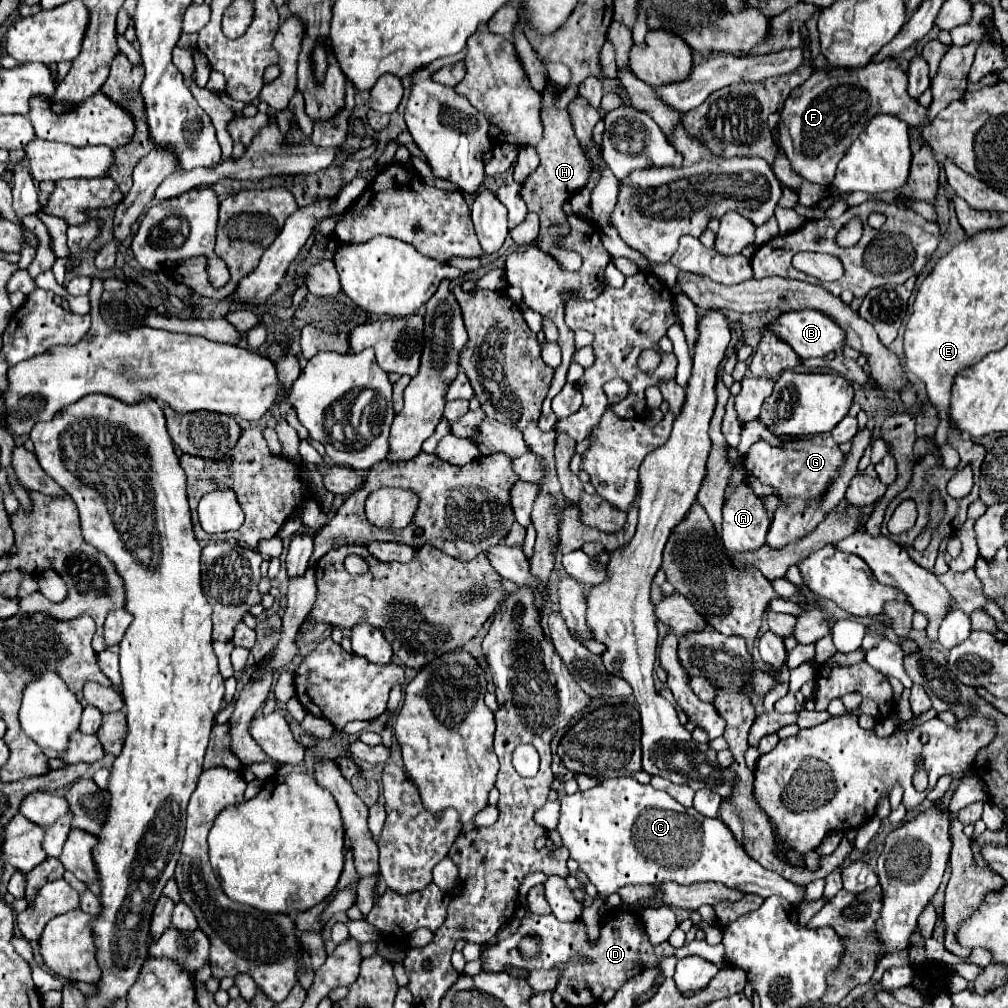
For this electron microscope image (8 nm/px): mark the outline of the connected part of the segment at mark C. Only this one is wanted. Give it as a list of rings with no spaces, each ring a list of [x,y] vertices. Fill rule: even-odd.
[[[631,776],[603,780],[585,792],[565,796],[557,830],[571,858],[577,860],[603,898],[627,884],[721,882],[727,888],[763,898],[779,894],[795,906],[807,902],[805,888],[751,860],[719,818],[701,816],[693,806],[685,808],[667,792],[659,792]]]

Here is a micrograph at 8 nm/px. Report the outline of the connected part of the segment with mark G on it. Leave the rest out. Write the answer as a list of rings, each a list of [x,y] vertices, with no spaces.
[[[829,432],[817,434],[813,438],[783,440],[781,446],[773,446],[767,440],[757,440],[745,454],[743,468],[761,484],[775,488],[779,496],[819,500],[819,496],[827,492],[827,486],[831,486],[831,480],[839,476],[839,468],[843,468],[843,452],[833,442]]]

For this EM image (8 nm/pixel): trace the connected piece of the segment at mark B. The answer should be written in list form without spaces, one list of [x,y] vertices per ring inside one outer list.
[[[819,310],[783,312],[769,328],[799,354],[799,358],[823,358],[845,346],[847,332]]]

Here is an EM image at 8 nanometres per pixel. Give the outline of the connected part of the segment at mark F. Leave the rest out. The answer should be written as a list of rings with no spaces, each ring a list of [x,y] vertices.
[[[887,58],[879,64],[869,64],[865,68],[837,68],[835,72],[813,72],[811,78],[795,88],[785,100],[781,112],[781,146],[791,162],[791,166],[809,182],[829,186],[835,178],[839,160],[847,154],[847,148],[859,138],[863,128],[879,114],[891,114],[905,120],[911,128],[917,128],[927,118],[927,108],[919,104],[917,98],[907,94],[907,76],[893,58]]]

